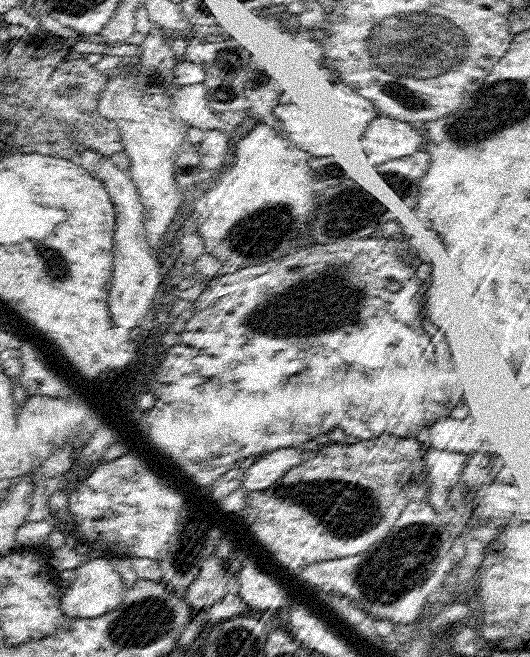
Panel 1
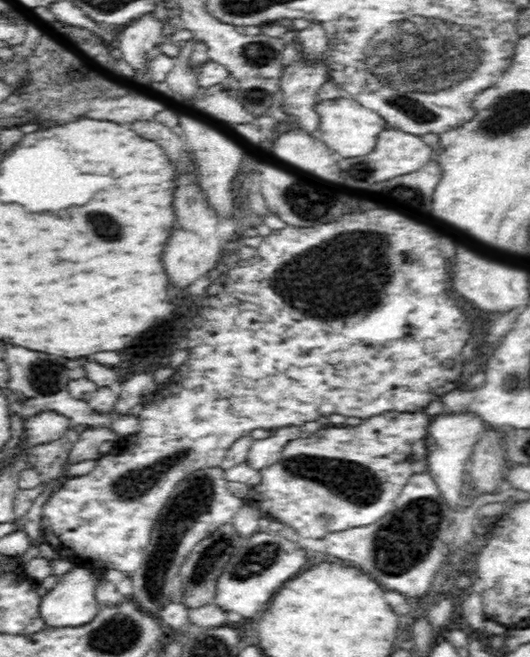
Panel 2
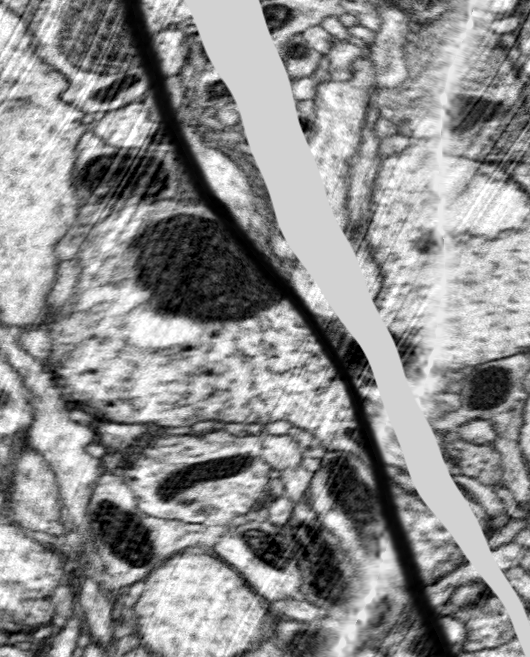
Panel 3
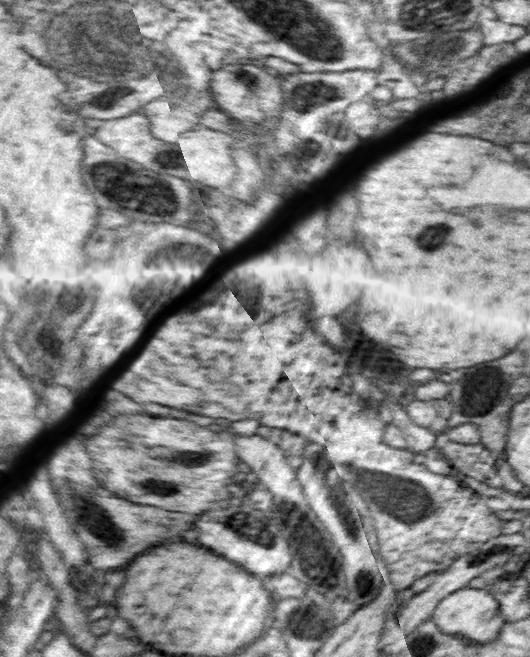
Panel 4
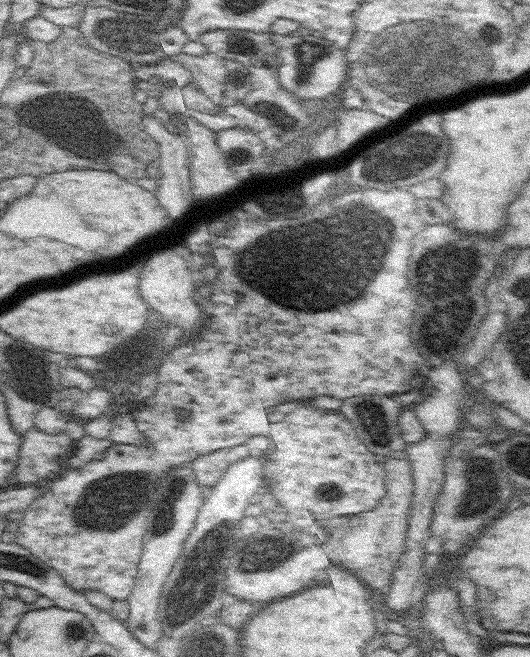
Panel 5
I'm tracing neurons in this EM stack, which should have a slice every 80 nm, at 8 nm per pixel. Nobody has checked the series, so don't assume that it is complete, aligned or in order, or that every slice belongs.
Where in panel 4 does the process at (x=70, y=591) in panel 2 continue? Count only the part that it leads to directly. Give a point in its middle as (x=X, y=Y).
(x=471, y=615)

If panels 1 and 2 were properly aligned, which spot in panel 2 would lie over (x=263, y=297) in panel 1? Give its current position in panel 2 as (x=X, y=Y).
(x=293, y=260)

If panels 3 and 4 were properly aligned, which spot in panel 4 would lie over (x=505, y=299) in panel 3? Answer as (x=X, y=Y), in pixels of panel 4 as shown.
(x=522, y=294)

